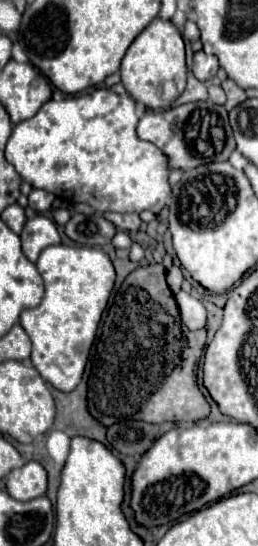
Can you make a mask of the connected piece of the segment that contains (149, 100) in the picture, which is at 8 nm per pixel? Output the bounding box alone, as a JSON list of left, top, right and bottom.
[121,18,185,110]

